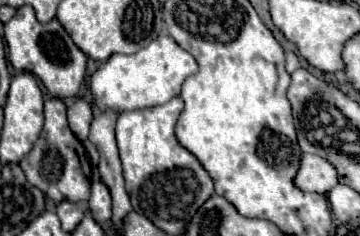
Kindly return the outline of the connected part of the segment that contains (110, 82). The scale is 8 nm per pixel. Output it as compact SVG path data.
M170 36L154 38L146 48L136 54L114 54L102 64L90 78L90 90L94 102L100 108L114 108L118 112L134 108L150 108L168 102L180 94L180 88L188 76L198 72L198 62L190 52L176 44Z

